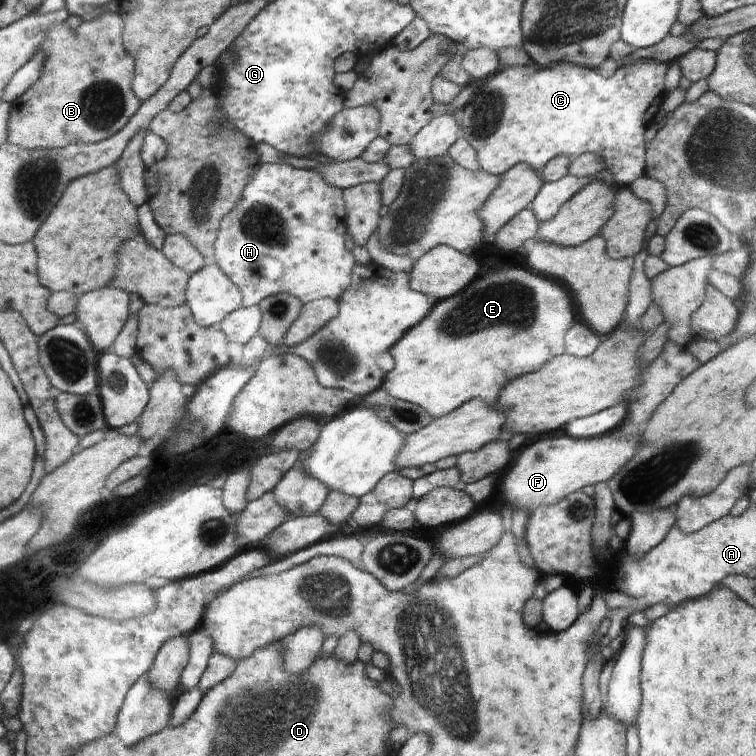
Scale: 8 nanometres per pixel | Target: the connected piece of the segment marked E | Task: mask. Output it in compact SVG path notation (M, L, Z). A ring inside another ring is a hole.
M508 268L494 278L481 276L472 280L464 292L442 299L422 322L412 327L400 344L392 347L394 368L384 380L384 389L394 398L402 398L425 408L432 416L443 417L462 407L472 399L482 399L484 404L493 406L503 388L515 378L535 373L547 366L556 354L564 352L564 332L574 324L574 314L566 292L550 280L536 278L528 270Z

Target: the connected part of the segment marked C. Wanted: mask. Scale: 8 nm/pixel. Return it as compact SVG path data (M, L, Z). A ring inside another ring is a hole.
M637 60L629 65L620 63L614 75L604 77L598 70L567 62L545 67L534 62L503 67L489 76L483 86L477 88L472 100L458 112L460 133L476 149L480 169L488 174L502 175L518 163L541 170L555 156L575 158L590 153L603 160L604 170L612 176L617 188L630 188L636 179L644 176L644 132L666 98L664 74L668 68L668 63Z

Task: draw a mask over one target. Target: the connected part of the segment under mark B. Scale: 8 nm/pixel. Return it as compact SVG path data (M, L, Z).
M110 10L106 11L98 20L83 22L77 28L70 28L68 24L64 23L51 29L46 42L43 44L43 48L41 48L46 58L42 76L21 97L18 97L13 102L14 108L11 110L9 138L11 143L26 147L27 149L61 149L74 143L96 144L109 139L128 126L128 123L138 114L142 101L136 96L136 91L133 87L136 78L136 57L127 49L125 44L126 23L124 15L118 11L112 12Z

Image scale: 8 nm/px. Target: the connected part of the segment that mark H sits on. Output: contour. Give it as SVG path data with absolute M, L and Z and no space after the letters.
M260 163L250 182L243 188L241 200L236 204L234 210L222 220L218 238L215 240L214 262L242 290L244 307L257 305L269 296L280 293L291 294L304 303L316 299L338 300L339 296L350 286L350 274L352 274L354 266L354 258L352 258L350 250L346 248L346 215L343 189L328 184L320 171L299 169L285 163Z

